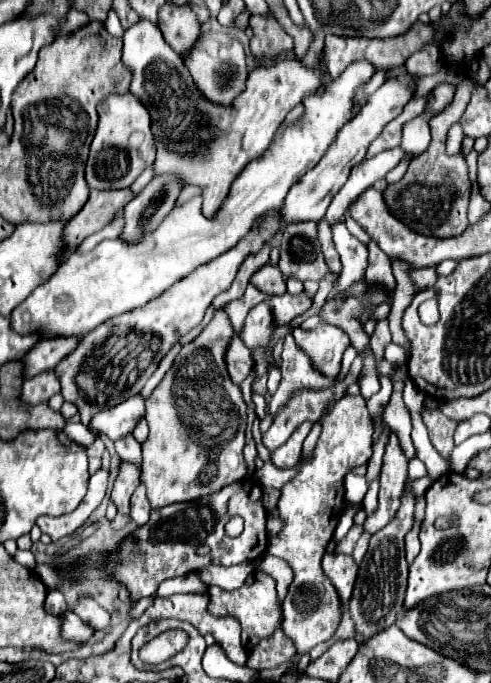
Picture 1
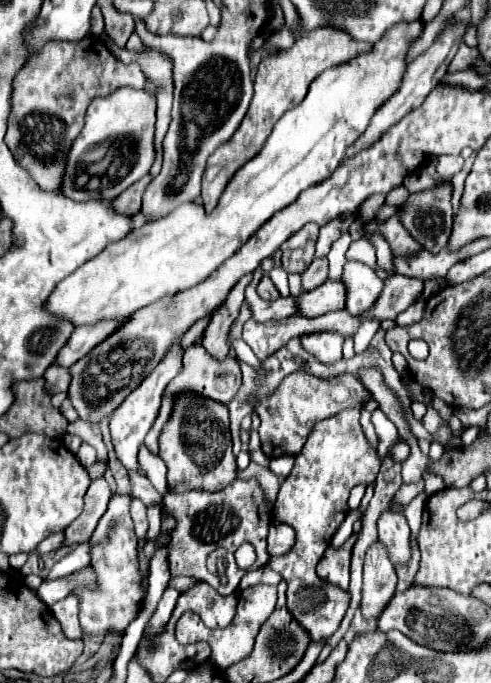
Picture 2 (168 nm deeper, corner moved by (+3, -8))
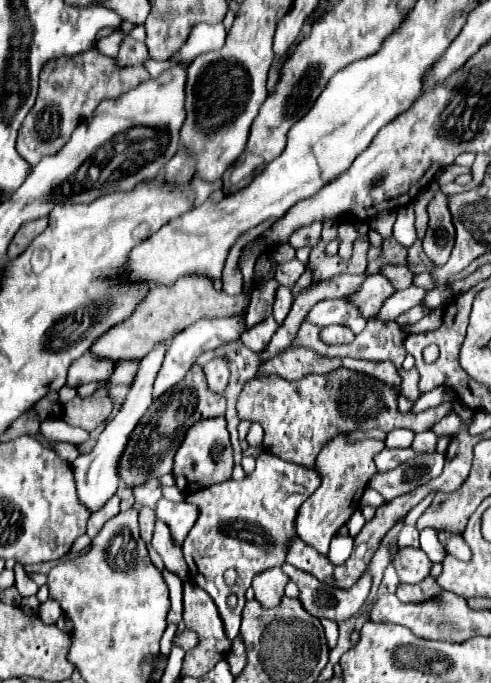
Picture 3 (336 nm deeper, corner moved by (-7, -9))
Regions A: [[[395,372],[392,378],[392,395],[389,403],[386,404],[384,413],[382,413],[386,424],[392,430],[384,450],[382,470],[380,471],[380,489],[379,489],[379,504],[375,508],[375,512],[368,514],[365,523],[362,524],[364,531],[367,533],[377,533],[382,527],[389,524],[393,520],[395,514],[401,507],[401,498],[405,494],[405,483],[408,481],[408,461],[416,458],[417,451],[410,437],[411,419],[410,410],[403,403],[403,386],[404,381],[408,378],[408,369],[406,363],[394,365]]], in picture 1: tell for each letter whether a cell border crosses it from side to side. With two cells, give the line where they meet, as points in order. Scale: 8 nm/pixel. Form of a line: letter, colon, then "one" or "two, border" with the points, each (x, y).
A: two, border (391, 431), (396, 434), (407, 461)

